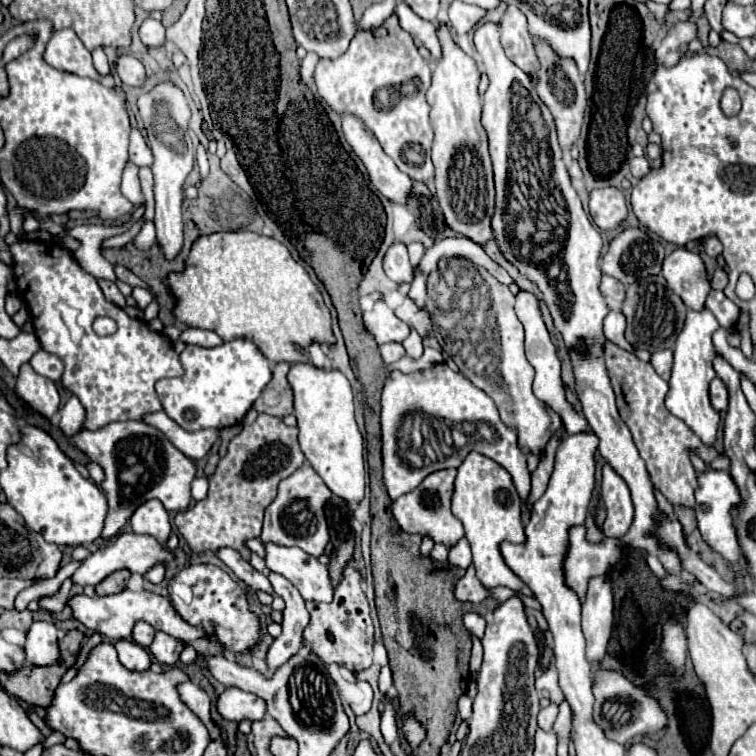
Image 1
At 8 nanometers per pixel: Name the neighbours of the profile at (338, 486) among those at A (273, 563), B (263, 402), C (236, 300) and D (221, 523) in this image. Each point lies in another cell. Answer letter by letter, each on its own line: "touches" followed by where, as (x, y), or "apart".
A: apart
B: touches (290, 388)
C: touches (299, 361)
D: touches (300, 445)

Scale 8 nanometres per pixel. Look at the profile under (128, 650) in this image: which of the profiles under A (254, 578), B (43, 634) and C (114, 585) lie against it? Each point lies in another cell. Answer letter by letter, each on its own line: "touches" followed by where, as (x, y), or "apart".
A: apart
B: apart
C: apart

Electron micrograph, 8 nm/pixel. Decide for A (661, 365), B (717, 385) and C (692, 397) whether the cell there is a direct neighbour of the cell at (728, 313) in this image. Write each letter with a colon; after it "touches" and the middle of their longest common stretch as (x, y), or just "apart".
A: apart
B: apart
C: touches (714, 315)

